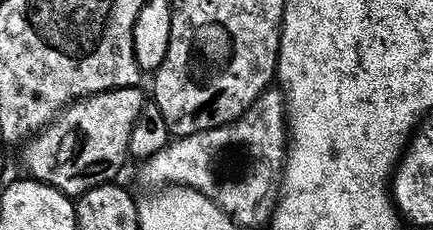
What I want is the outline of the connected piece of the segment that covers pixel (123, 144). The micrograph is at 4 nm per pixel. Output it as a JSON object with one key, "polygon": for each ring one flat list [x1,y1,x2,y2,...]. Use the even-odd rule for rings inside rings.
{"polygon":[[135,86,131,88,118,88,106,91,104,93,97,93,94,96,87,96,85,99,77,100,71,104,68,108,61,113,62,115,62,128,55,128,55,126,50,126,54,129,54,132,49,132,50,136,46,136,46,140,40,140,42,144,37,141,38,149,38,175,33,178,42,181,43,184,50,184,54,188,58,188,63,195,69,198,79,198,85,195,86,192,92,191,93,188,102,187,105,184,117,181,118,175,122,172,122,167,125,166,126,160,131,159,130,155,130,140,132,138,132,132,134,127,136,127,137,119,140,118,141,112,144,110,146,104,148,103,148,96,141,92,141,87]]}

